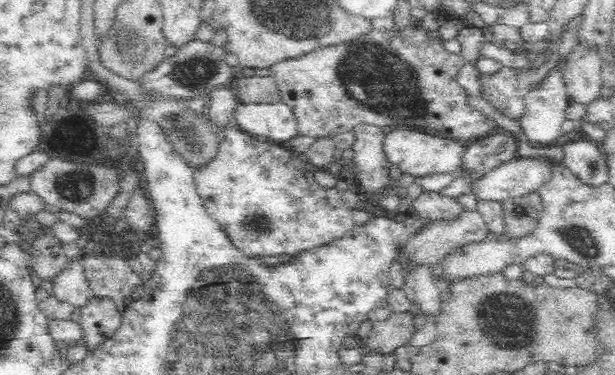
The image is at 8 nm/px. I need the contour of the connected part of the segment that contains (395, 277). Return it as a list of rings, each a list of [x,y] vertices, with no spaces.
[[[464,210],[458,218],[458,223],[454,225],[443,226],[443,223],[436,223],[434,227],[430,227],[428,231],[418,234],[416,239],[412,239],[404,248],[400,257],[398,257],[394,267],[390,269],[389,283],[387,285],[387,294],[390,292],[403,292],[406,287],[407,275],[419,267],[434,266],[446,252],[451,251],[451,248],[459,247],[462,244],[468,244],[476,240],[489,239],[487,233],[489,230],[477,210]]]

